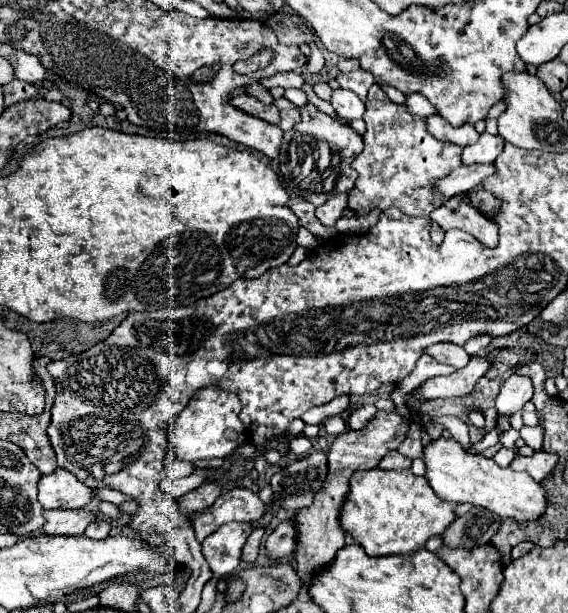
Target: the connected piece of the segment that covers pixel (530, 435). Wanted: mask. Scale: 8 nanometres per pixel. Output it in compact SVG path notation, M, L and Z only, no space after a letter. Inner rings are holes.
M538 424L536 428L528 428L528 426L524 426L524 428L520 430L520 436L522 436L522 440L524 440L530 448L534 448L536 452L538 452L538 450L542 450L542 434L540 434L540 424Z

